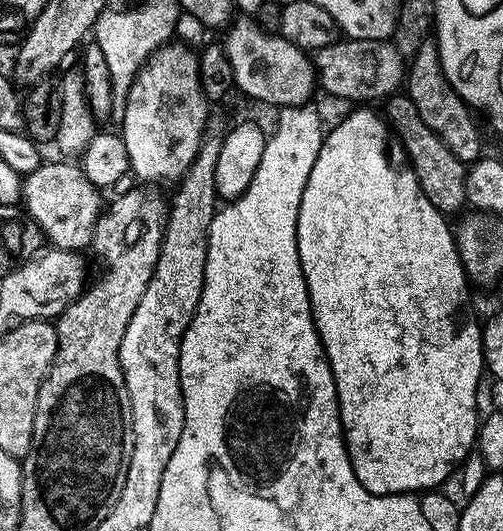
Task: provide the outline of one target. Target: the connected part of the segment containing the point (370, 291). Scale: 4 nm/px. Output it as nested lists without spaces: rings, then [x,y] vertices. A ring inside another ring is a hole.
[[[360,105],[357,111],[352,111],[336,128],[329,130],[324,137],[324,144],[318,153],[318,161],[314,161],[314,169],[310,169],[310,177],[306,181],[306,189],[302,193],[302,205],[298,209],[298,225],[296,226],[296,240],[298,241],[298,257],[302,265],[302,273],[304,280],[308,286],[308,296],[310,297],[310,305],[312,306],[312,319],[316,323],[316,331],[320,334],[320,344],[324,346],[324,355],[328,359],[328,364],[332,370],[332,376],[336,382],[336,405],[340,417],[340,426],[344,436],[344,443],[348,446],[348,456],[352,462],[354,473],[358,477],[358,481],[370,493],[375,495],[402,495],[405,493],[423,493],[439,488],[440,483],[444,483],[448,479],[448,474],[463,464],[469,458],[470,452],[473,450],[474,444],[478,439],[478,418],[476,419],[476,390],[480,387],[480,374],[485,374],[486,364],[484,361],[484,337],[482,334],[481,320],[476,320],[476,315],[472,312],[472,303],[468,300],[468,287],[470,288],[470,280],[464,274],[464,266],[460,260],[460,254],[456,251],[456,237],[450,223],[447,223],[445,212],[434,209],[434,205],[430,205],[430,201],[420,189],[420,182],[416,180],[415,173],[412,172],[411,166],[406,162],[406,156],[403,147],[399,142],[394,141],[390,134],[390,127],[383,118],[380,119],[371,111],[371,106]]]

